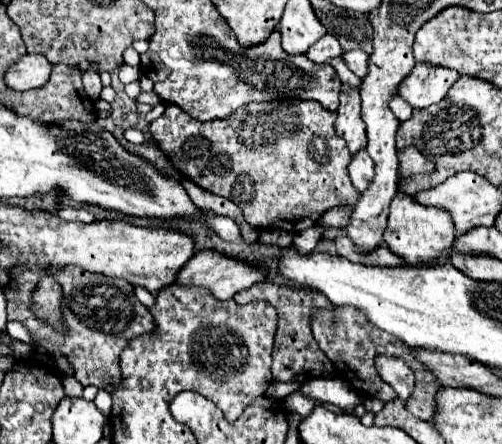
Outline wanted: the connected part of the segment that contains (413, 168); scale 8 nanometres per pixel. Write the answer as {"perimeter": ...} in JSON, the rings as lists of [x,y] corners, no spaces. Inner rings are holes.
{"perimeter":[[[407,146],[405,150],[399,150],[399,182],[405,178],[411,178],[413,174],[421,172],[433,172],[435,164],[425,158],[415,146]]]}

